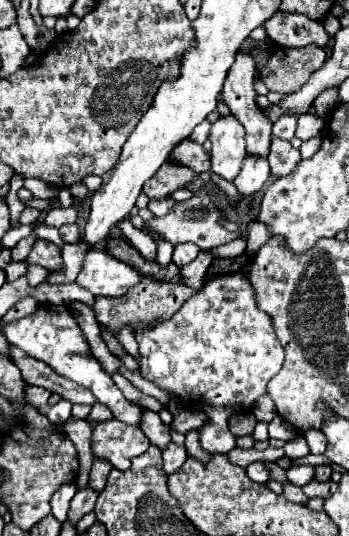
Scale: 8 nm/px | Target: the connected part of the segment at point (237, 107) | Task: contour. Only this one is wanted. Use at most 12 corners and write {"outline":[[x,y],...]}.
{"outline":[[238,54],[222,100],[246,130],[250,156],[268,156],[272,124],[254,102],[256,64]]}

